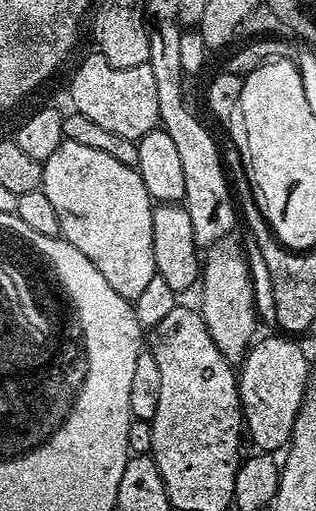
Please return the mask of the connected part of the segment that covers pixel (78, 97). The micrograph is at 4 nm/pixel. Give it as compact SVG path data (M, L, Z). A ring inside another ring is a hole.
M91 52L79 64L70 82L70 98L77 113L88 116L88 120L100 124L100 128L108 132L116 132L116 136L137 140L159 125L156 80L149 62L136 68L116 68L108 64L103 54Z

